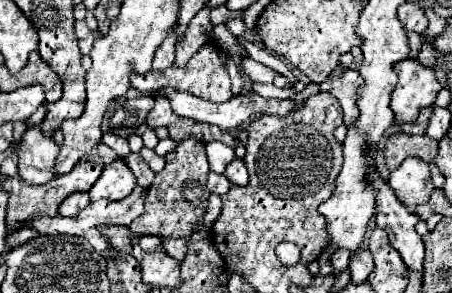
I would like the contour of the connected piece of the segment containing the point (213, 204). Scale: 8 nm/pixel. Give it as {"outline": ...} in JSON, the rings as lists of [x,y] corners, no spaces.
{"outline":[[[211,195],[209,197],[209,207],[207,207],[207,215],[203,217],[203,225],[207,227],[207,229],[211,229],[213,227],[213,223],[217,221],[217,217],[219,217],[219,213],[221,213],[221,197],[217,197],[217,195]]]}

